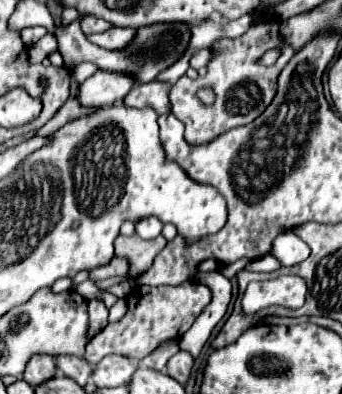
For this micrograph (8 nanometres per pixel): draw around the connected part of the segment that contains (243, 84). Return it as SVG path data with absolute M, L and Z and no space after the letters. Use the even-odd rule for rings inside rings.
M267 16L265 26L251 26L247 34L235 40L219 40L213 48L217 56L207 66L207 74L201 80L179 78L171 88L171 112L185 124L185 142L191 146L201 146L221 136L223 132L253 122L273 100L277 92L277 78L283 66L295 54L293 50L283 50L279 62L275 66L259 66L255 58L263 54L263 50L271 50L271 46L279 46L279 20ZM211 88L215 92L215 102L205 106L197 100L197 90Z

